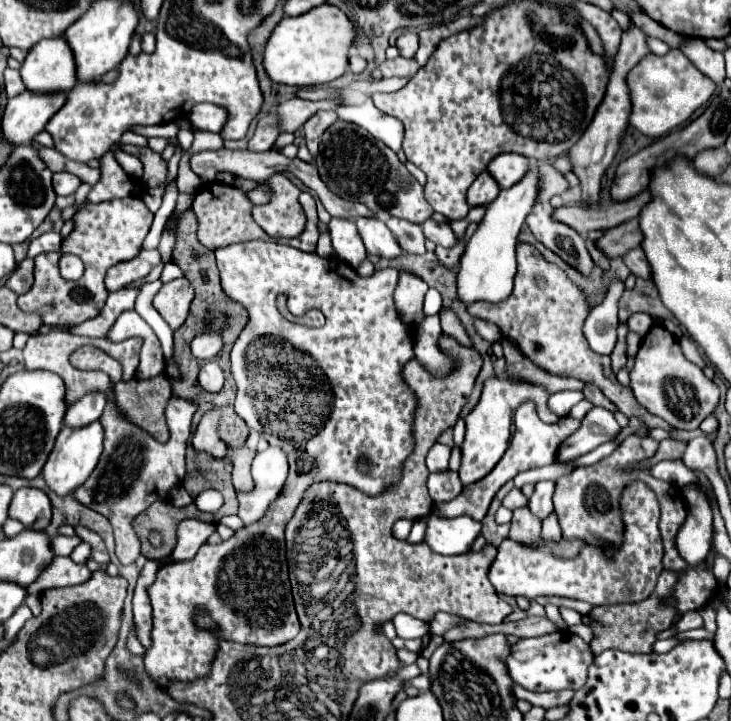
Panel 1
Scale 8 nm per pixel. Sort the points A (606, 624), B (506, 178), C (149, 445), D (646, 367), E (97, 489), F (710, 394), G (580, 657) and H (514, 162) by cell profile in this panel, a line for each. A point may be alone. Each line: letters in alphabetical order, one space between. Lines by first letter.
A
B H
C E
D F
G

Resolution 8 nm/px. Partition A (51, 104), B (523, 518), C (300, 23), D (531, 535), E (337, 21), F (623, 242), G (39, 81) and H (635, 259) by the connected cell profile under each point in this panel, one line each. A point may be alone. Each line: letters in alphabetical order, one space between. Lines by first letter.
A
B D
C E
F
G
H

